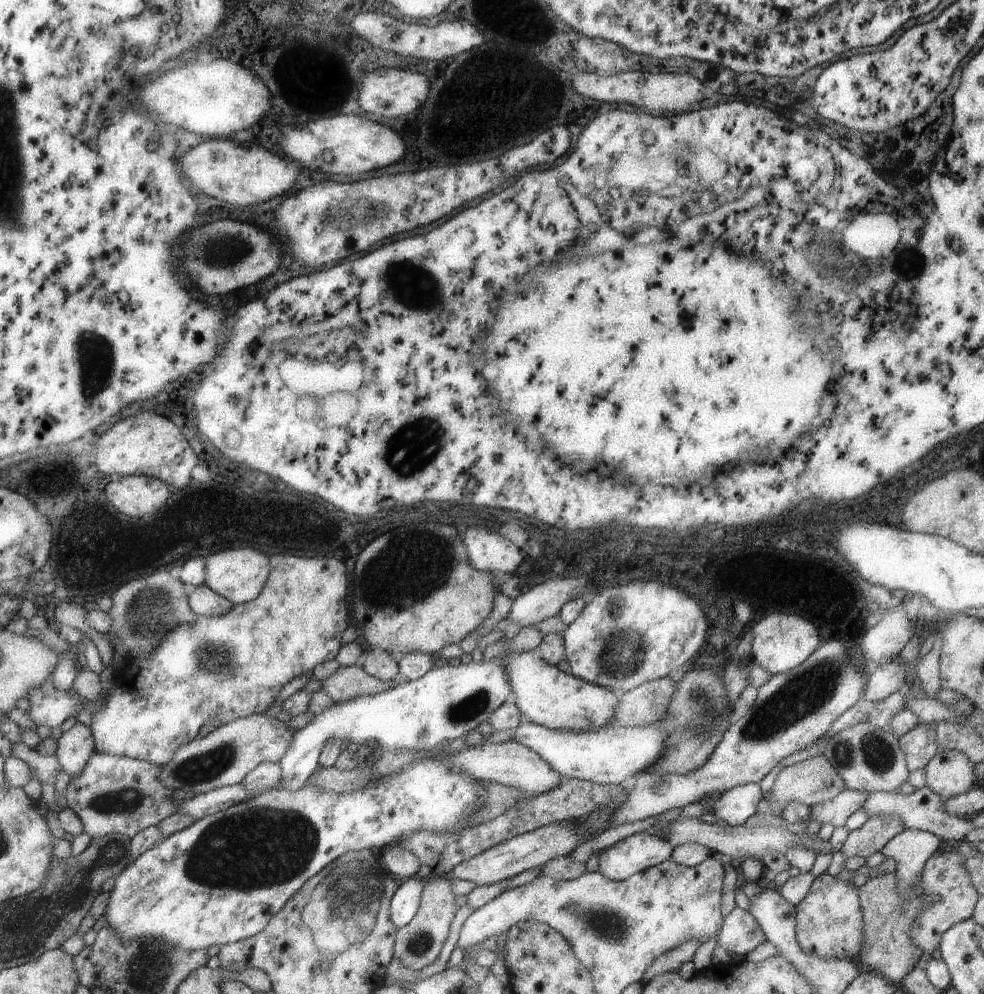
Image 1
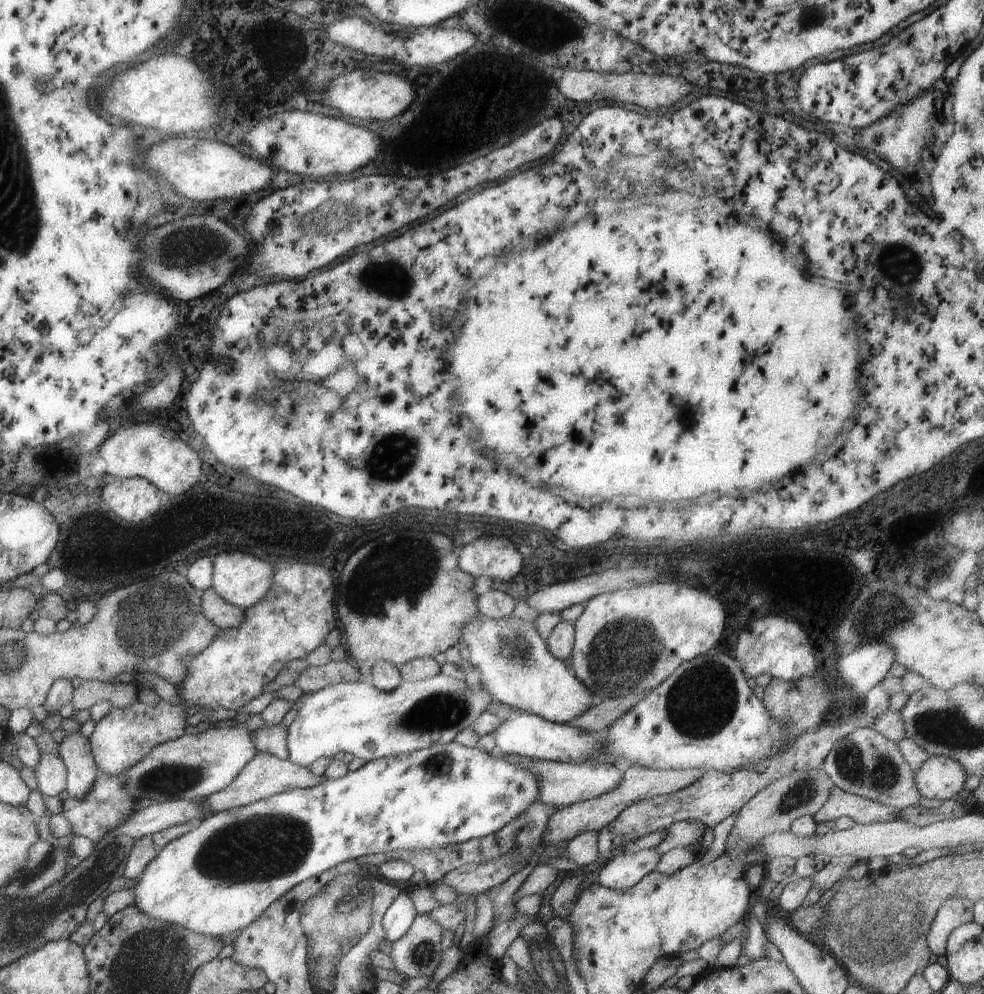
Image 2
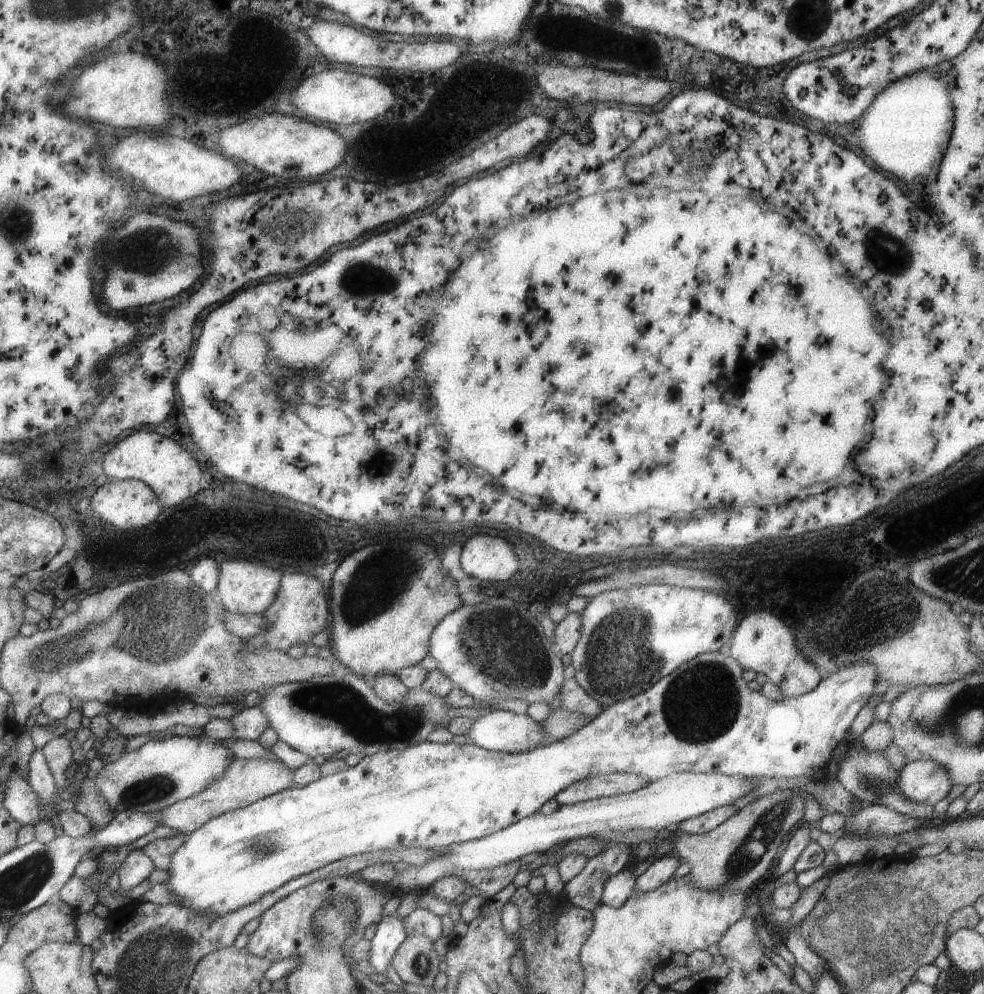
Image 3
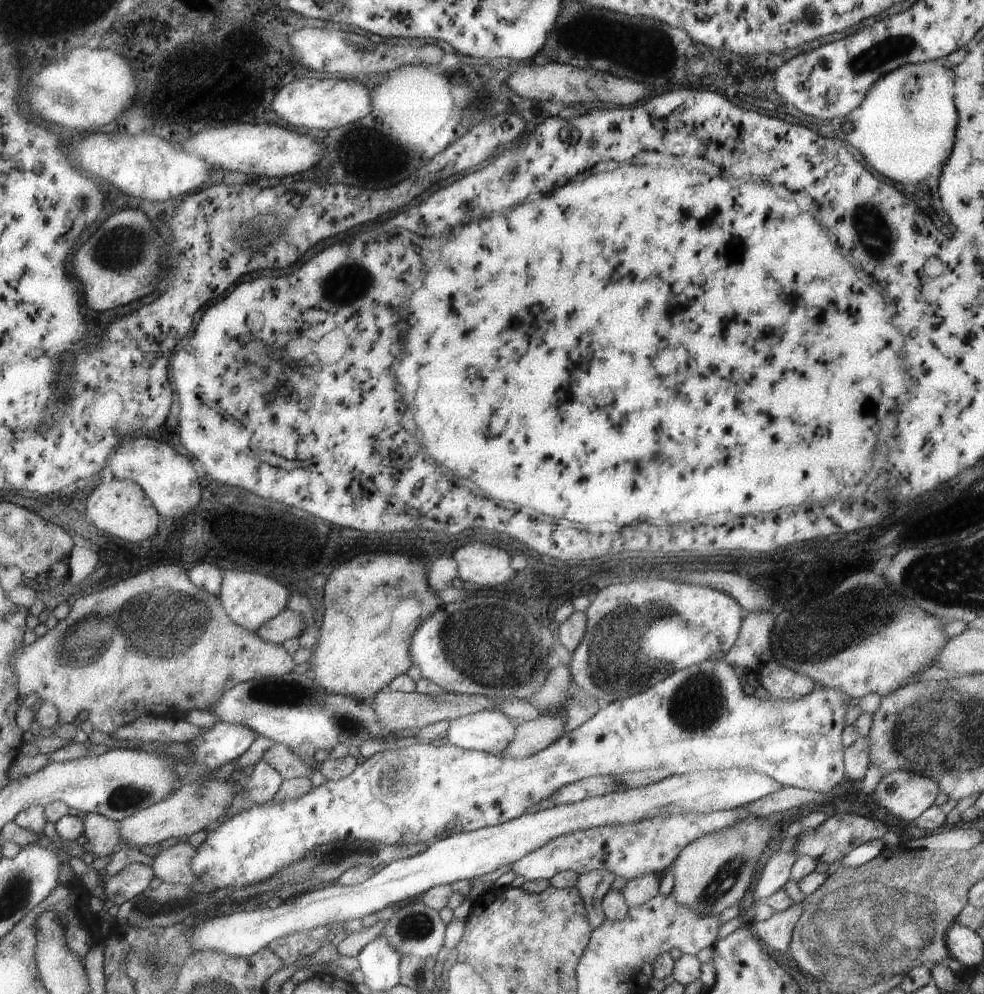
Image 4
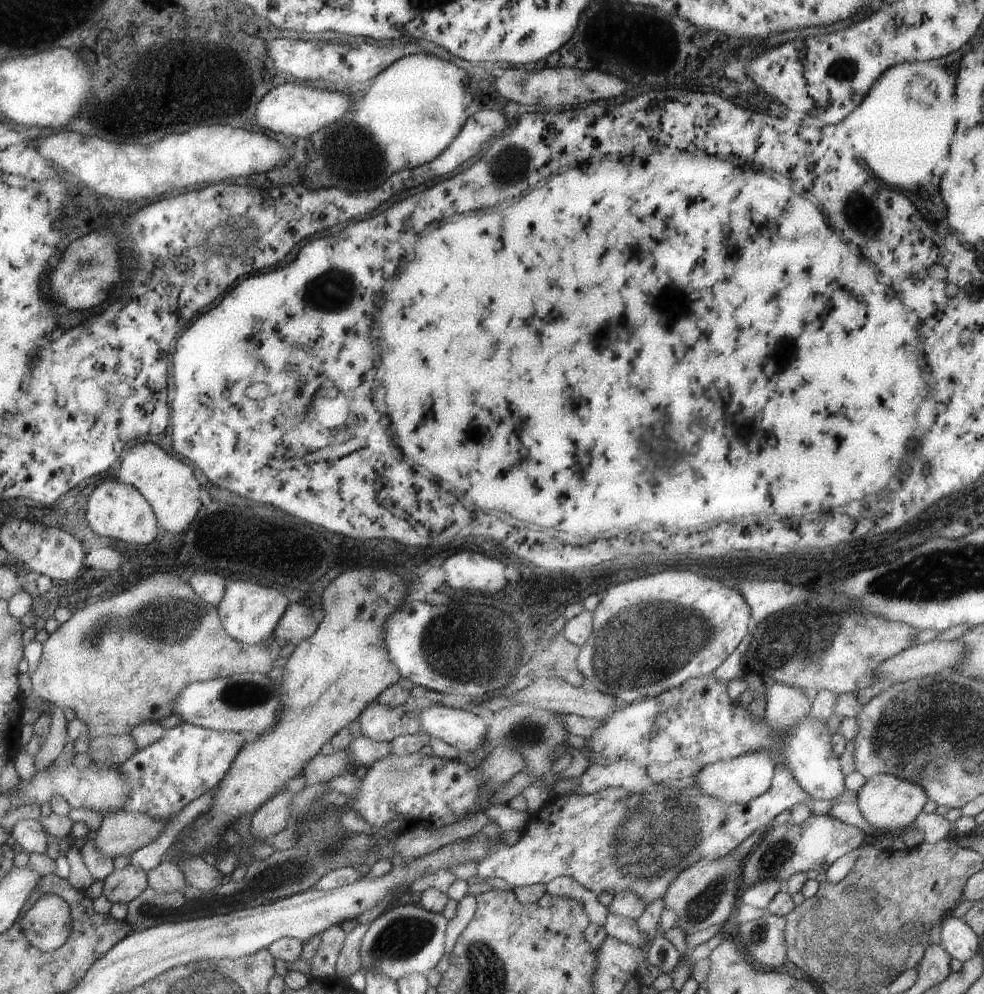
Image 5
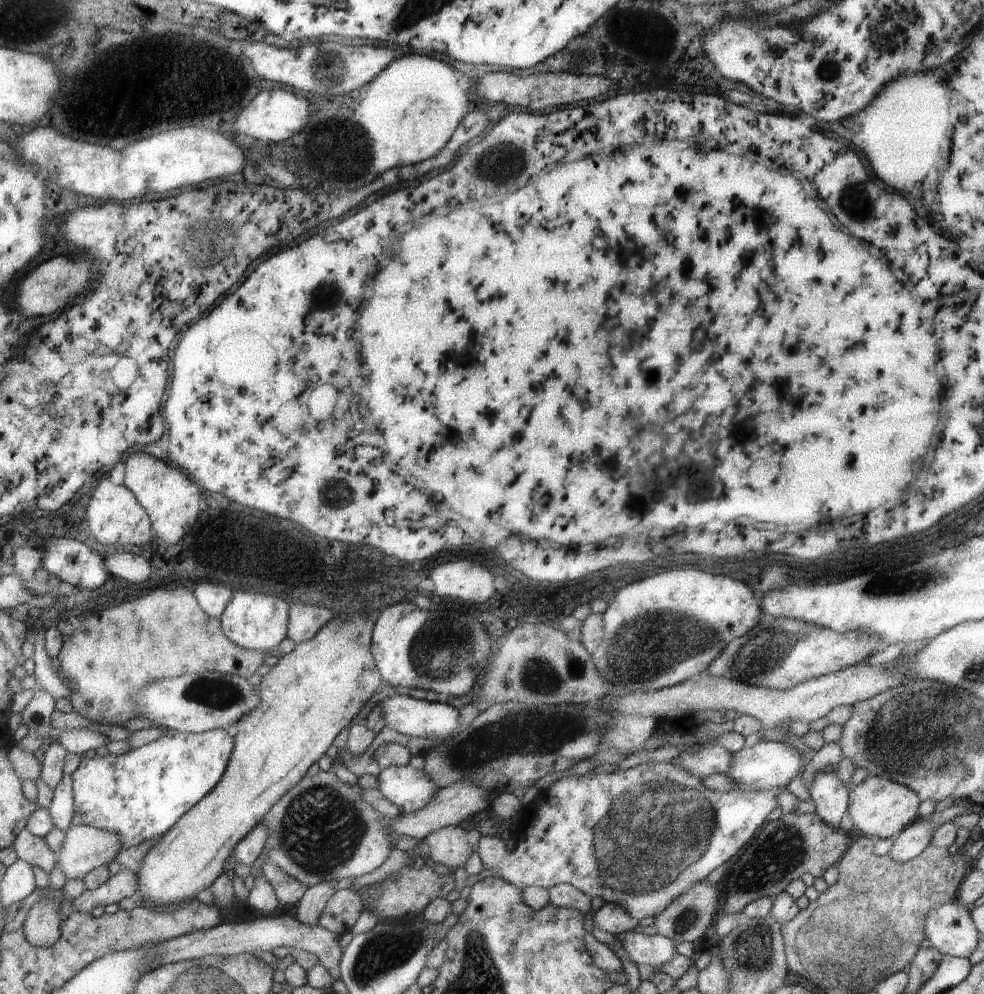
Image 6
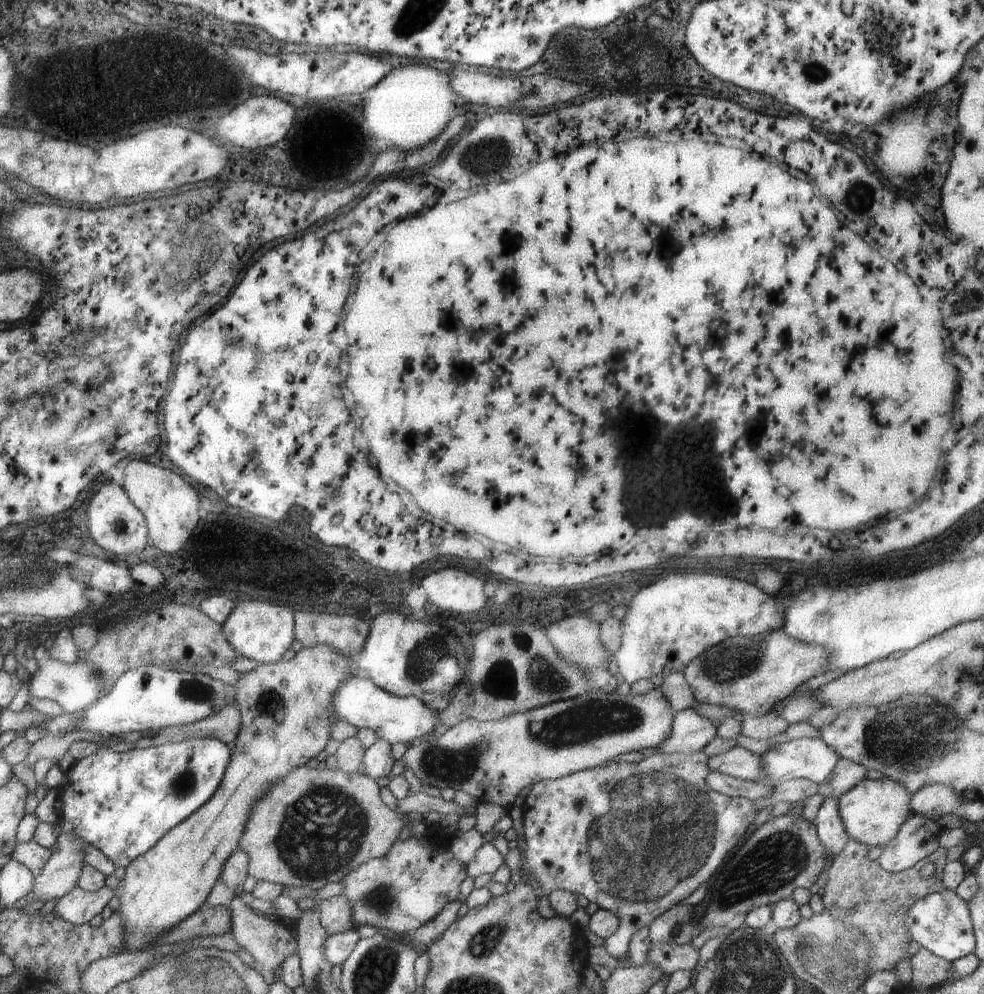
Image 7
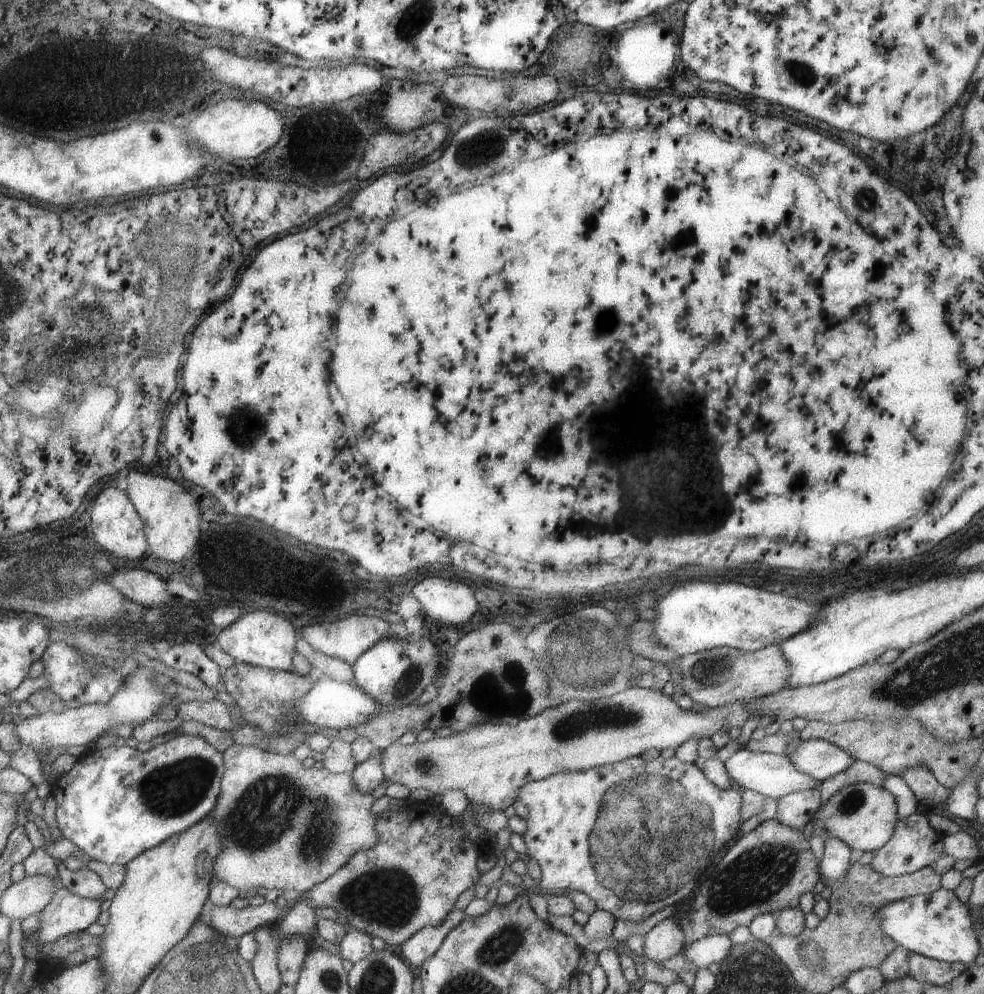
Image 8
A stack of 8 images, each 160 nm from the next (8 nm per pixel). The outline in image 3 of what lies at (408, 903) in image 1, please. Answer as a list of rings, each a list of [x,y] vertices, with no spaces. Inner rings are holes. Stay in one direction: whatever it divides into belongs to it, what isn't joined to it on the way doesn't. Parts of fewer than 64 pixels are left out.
[[[387,914],[377,924],[373,938],[369,940],[369,958],[367,962],[374,968],[375,974],[385,976],[386,969],[391,965],[391,958],[407,934],[403,930],[403,919],[395,914]]]

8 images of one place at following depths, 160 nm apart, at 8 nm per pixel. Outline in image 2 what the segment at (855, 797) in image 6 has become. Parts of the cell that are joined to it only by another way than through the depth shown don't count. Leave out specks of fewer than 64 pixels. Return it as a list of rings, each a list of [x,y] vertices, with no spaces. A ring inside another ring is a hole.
[[[931,755],[914,772],[914,781],[920,796],[941,799],[955,797],[965,784],[963,767],[952,758]]]

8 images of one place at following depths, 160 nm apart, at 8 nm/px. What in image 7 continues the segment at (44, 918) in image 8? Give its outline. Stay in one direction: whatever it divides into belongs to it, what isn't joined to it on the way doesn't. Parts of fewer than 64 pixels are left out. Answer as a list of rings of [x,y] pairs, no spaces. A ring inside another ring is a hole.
[[[76,886],[73,890],[59,897],[53,911],[64,921],[74,925],[83,925],[95,914],[99,914],[113,896],[118,895],[118,889],[101,887],[97,892],[87,892]]]

